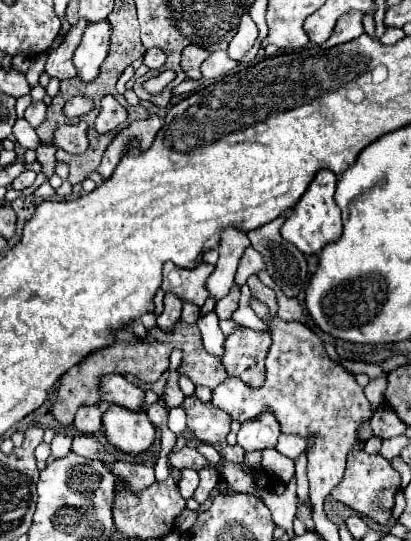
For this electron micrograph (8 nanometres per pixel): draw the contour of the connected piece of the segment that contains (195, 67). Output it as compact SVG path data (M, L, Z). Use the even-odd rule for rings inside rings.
M189 44L183 48L181 52L181 68L185 70L187 78L193 78L193 80L201 80L201 62L209 56L209 52L197 44Z

